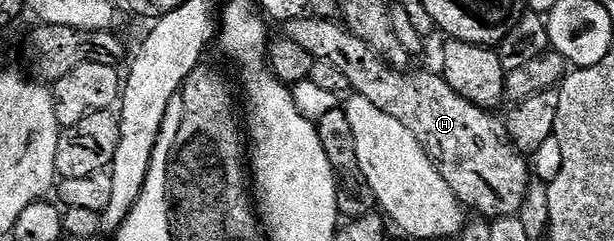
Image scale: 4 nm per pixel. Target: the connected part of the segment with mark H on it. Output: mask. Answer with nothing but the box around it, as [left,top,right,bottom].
[283,16,531,220]

